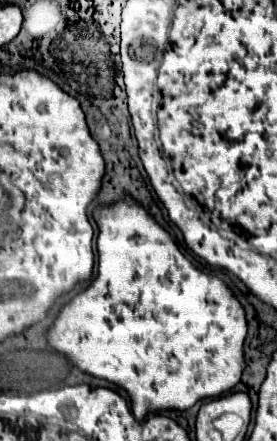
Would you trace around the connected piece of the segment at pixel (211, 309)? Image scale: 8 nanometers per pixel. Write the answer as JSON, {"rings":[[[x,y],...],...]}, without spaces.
{"rings":[[[122,200],[116,202],[112,208],[100,208],[96,210],[96,222],[100,228],[98,234],[98,276],[94,278],[94,282],[80,292],[72,302],[68,302],[58,318],[54,320],[54,324],[48,330],[48,342],[52,344],[52,348],[56,352],[66,354],[68,360],[72,360],[80,370],[88,372],[90,376],[96,378],[104,378],[108,382],[118,384],[120,388],[124,388],[130,398],[132,398],[132,412],[136,418],[144,418],[146,412],[154,412],[154,410],[188,410],[190,406],[194,406],[198,400],[202,398],[216,398],[228,390],[232,390],[238,380],[240,374],[244,370],[244,338],[246,338],[246,316],[242,310],[242,304],[234,298],[234,294],[228,290],[228,286],[216,278],[216,276],[208,276],[204,272],[200,272],[176,246],[176,242],[172,240],[172,236],[152,220],[152,216],[136,202],[132,200]]]}

